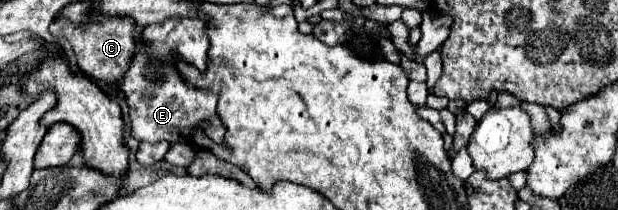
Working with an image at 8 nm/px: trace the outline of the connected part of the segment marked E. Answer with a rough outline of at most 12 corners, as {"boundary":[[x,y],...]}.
{"boundary":[[199,18],[141,32],[121,82],[131,134],[189,142],[191,126],[223,142],[217,96],[189,88],[175,58],[207,68]]}

